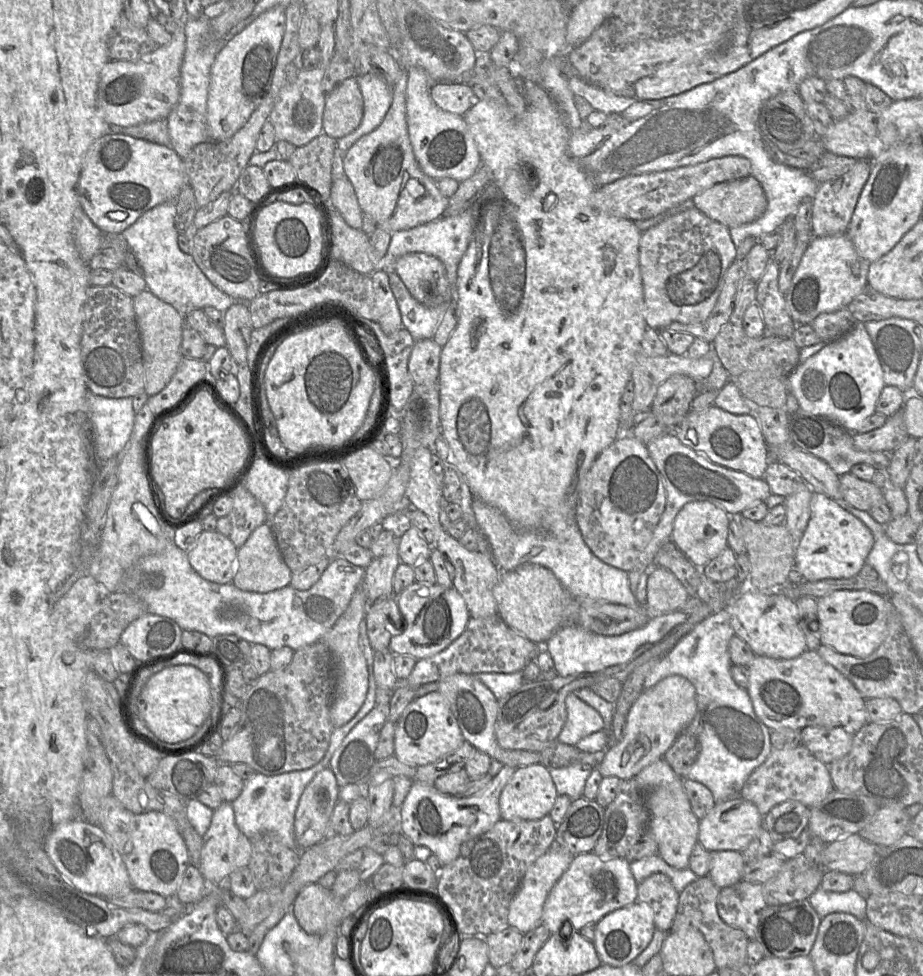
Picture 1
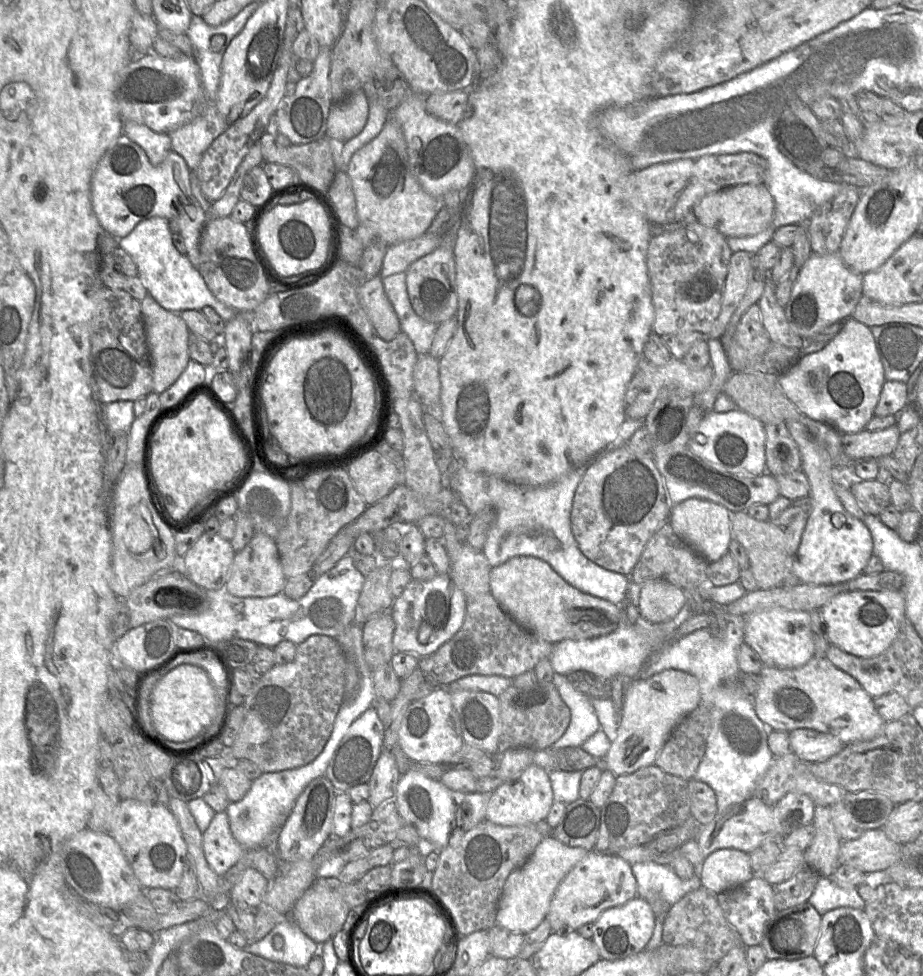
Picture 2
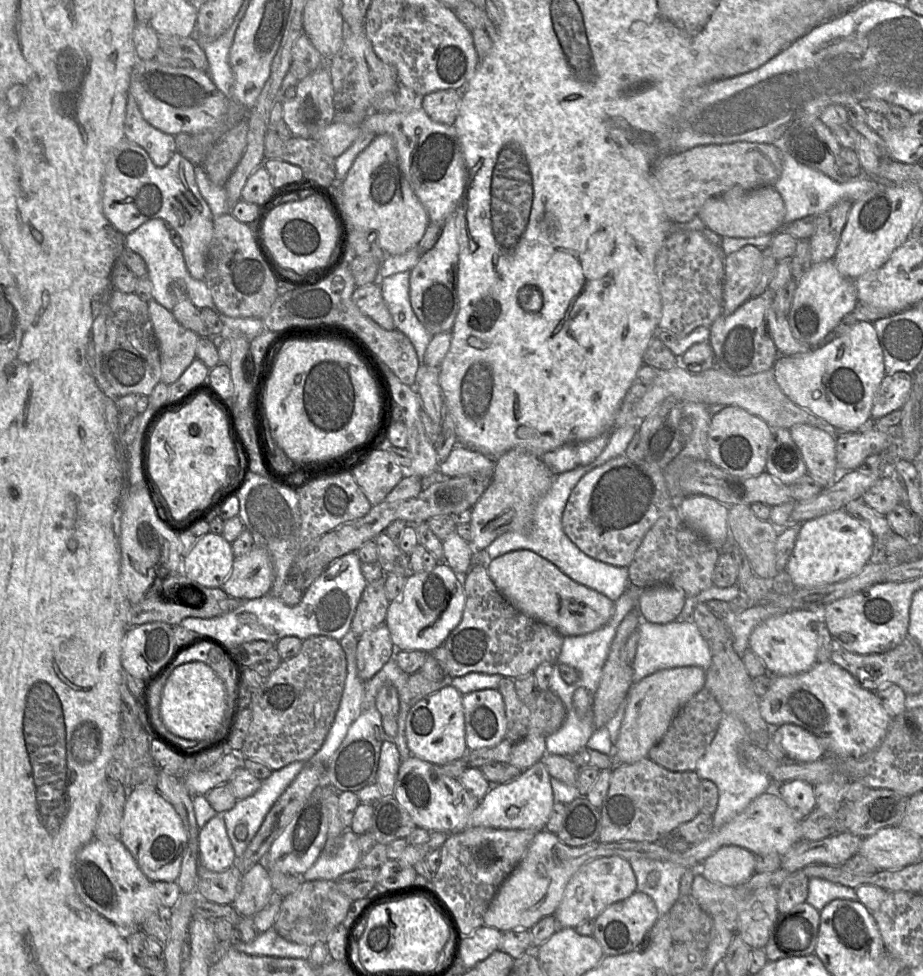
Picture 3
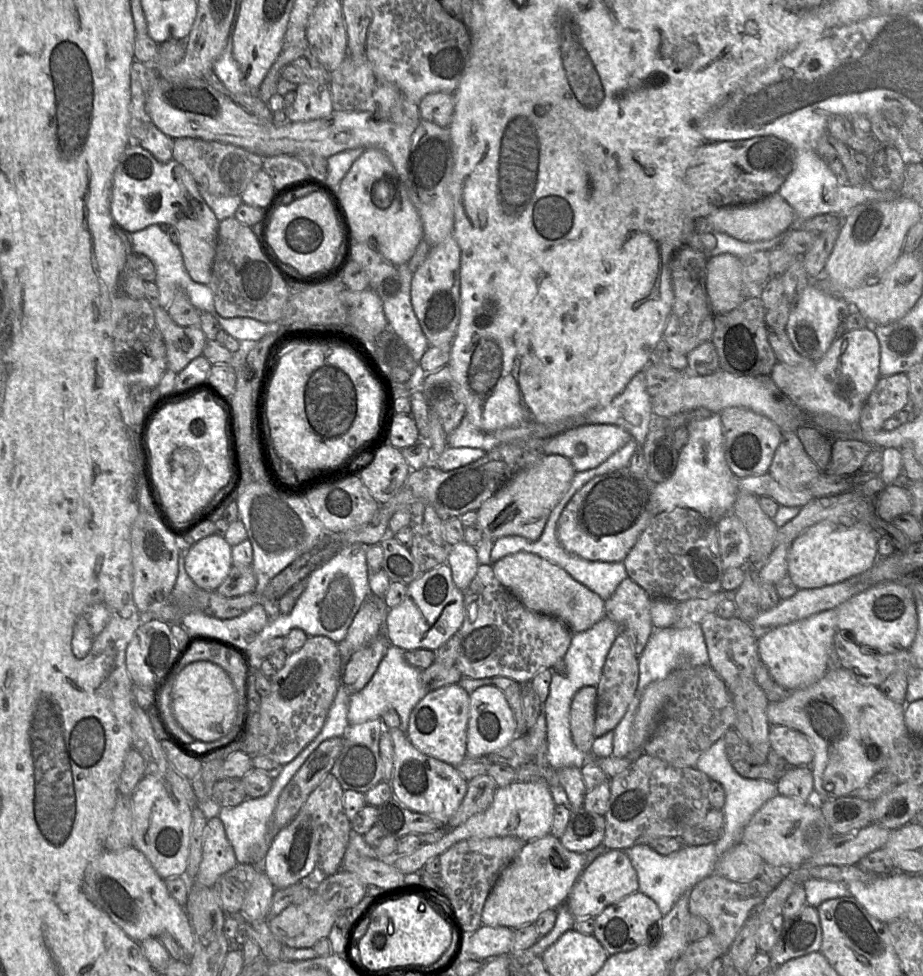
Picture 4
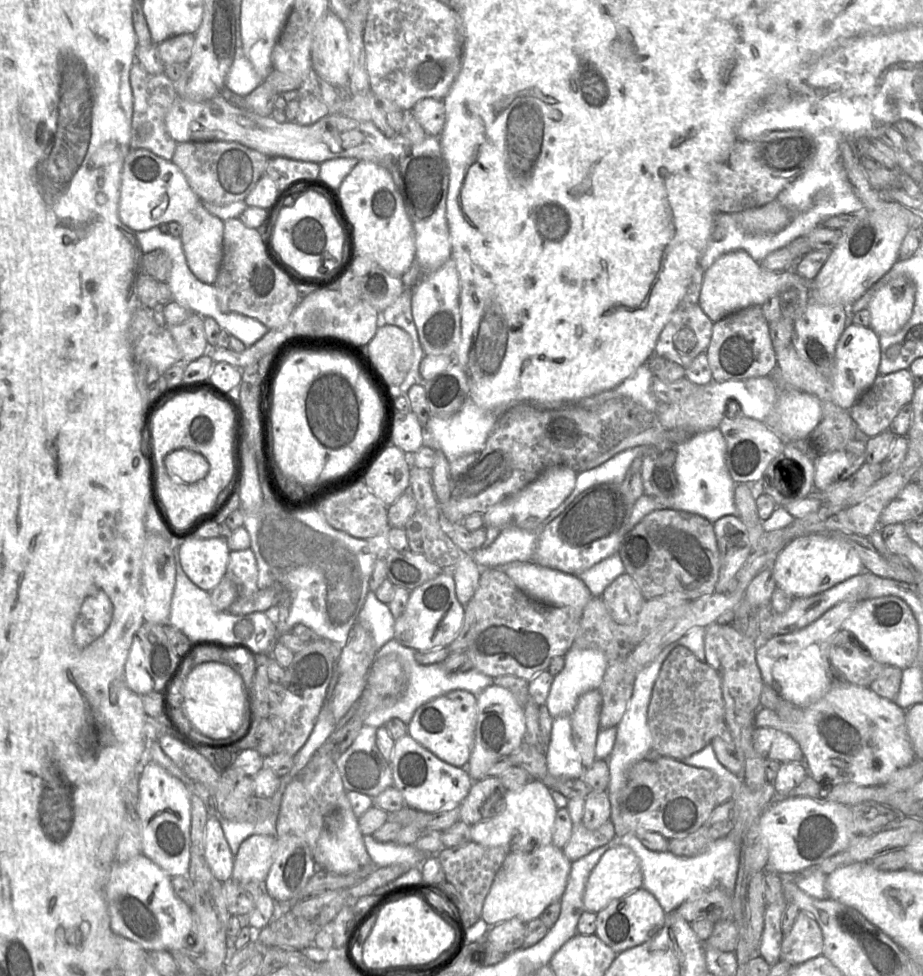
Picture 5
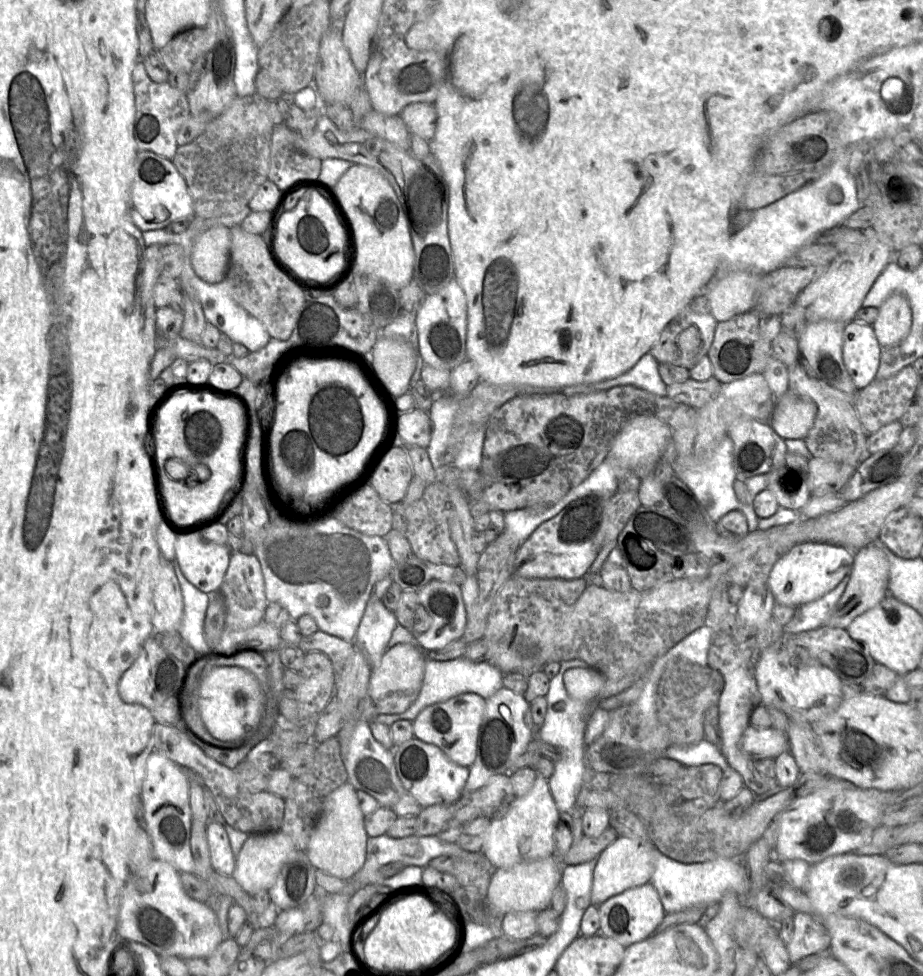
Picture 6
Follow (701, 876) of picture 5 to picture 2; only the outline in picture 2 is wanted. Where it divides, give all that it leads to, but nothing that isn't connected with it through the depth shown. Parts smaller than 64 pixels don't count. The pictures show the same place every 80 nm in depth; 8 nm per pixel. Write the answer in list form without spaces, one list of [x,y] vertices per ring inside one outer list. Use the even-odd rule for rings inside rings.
[[[637,862],[631,865],[637,881],[637,895],[642,898],[659,893],[669,905],[702,886],[698,875],[682,880],[672,867],[656,862]]]

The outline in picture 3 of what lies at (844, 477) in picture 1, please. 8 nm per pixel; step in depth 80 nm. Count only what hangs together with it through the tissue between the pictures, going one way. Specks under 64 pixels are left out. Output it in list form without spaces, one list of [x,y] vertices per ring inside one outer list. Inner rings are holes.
[[[881,477],[864,493],[861,500],[878,514],[886,516],[902,503],[899,495],[899,481],[896,477]]]

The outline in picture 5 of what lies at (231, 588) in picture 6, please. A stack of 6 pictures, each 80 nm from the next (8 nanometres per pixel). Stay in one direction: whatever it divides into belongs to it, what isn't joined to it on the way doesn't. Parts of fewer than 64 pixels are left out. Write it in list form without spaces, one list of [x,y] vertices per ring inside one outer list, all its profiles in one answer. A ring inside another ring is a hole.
[[[251,548],[231,551],[226,577],[238,588],[238,596],[251,596],[257,592],[258,567]]]

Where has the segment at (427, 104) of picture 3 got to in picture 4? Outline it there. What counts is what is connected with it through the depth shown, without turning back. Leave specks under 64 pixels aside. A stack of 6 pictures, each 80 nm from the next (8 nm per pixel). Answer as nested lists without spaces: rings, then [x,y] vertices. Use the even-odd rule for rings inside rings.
[[[447,92],[430,93],[420,100],[418,107],[421,119],[448,128],[454,113],[454,95]]]

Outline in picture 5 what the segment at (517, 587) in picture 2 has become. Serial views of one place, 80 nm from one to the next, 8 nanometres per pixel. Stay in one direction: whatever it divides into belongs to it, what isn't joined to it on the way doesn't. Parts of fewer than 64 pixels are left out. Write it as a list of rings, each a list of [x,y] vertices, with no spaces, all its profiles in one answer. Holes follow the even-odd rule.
[[[514,561],[501,569],[529,597],[545,604],[582,611],[592,598],[590,590],[578,576],[532,561]]]

